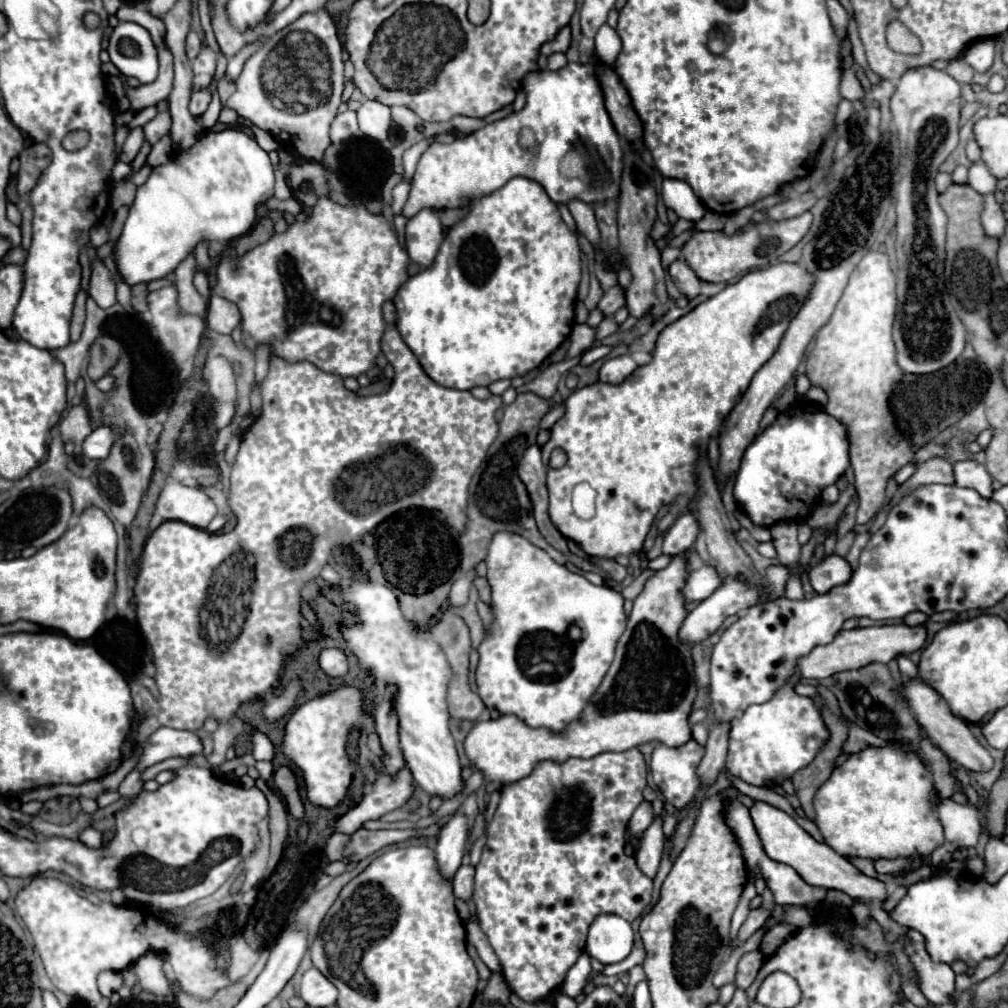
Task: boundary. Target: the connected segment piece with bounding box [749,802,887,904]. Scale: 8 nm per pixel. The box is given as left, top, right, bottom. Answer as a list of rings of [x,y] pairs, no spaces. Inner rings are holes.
[[[755,802],[755,806],[749,810],[753,824],[757,828],[757,834],[763,842],[765,854],[771,860],[789,864],[791,868],[797,870],[797,874],[813,884],[813,886],[821,886],[827,890],[841,890],[845,894],[849,894],[855,900],[861,900],[865,904],[869,902],[885,902],[887,898],[887,890],[885,884],[877,878],[869,878],[865,876],[861,870],[857,870],[847,858],[839,856],[837,852],[833,852],[833,848],[829,848],[825,842],[817,842],[815,838],[811,838],[789,814],[785,814],[783,810],[765,804],[765,802]]]

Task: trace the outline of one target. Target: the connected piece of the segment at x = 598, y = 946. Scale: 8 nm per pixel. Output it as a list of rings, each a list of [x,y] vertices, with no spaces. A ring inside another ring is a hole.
[[[601,914],[589,928],[587,954],[603,966],[621,962],[631,954],[633,930],[627,920],[615,914]]]

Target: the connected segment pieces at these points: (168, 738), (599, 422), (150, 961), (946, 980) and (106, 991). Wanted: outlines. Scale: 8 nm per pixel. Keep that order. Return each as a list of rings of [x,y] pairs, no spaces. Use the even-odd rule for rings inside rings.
[[[159,728],[145,744],[139,764],[139,770],[145,770],[157,762],[163,762],[171,756],[189,758],[203,752],[203,742],[195,732],[173,730],[173,728]]]
[[[779,262],[779,264],[773,264],[773,266],[767,266],[767,268],[759,268],[759,270],[751,270],[747,272],[739,282],[735,284],[729,284],[725,290],[721,290],[719,294],[711,296],[709,300],[701,302],[695,310],[691,310],[689,314],[685,314],[683,318],[679,318],[677,322],[669,324],[657,338],[657,344],[655,344],[655,352],[653,352],[653,360],[645,366],[639,366],[623,384],[619,386],[613,386],[613,384],[603,384],[603,382],[597,382],[597,384],[591,384],[591,386],[585,386],[585,388],[579,388],[575,390],[563,404],[567,408],[565,416],[551,428],[551,438],[549,442],[541,448],[543,452],[543,464],[549,464],[549,458],[551,458],[551,452],[555,448],[561,448],[565,450],[567,454],[567,464],[561,466],[561,468],[549,468],[547,472],[547,488],[549,488],[549,516],[551,516],[551,522],[557,526],[557,530],[565,536],[565,538],[571,538],[575,540],[583,550],[585,554],[589,556],[603,556],[603,558],[617,558],[617,556],[629,556],[633,552],[641,552],[643,548],[643,540],[645,536],[649,534],[649,530],[655,526],[657,530],[665,532],[673,522],[675,518],[689,508],[689,500],[693,500],[693,464],[697,462],[697,456],[701,452],[707,450],[707,442],[711,436],[717,436],[719,430],[721,430],[721,424],[725,420],[725,416],[733,410],[733,406],[737,404],[737,400],[741,400],[741,396],[745,394],[745,388],[749,388],[749,382],[751,378],[755,376],[755,372],[773,356],[773,352],[777,350],[791,318],[799,312],[799,308],[803,306],[805,298],[809,296],[809,290],[813,288],[815,284],[815,276],[811,272],[807,272],[803,266],[795,264],[795,262]],[[579,482],[589,482],[595,490],[597,490],[597,514],[589,520],[581,520],[579,516],[575,516],[573,508],[571,508],[571,492],[575,488],[575,484]]]
[[[145,954],[135,966],[133,972],[137,974],[137,980],[143,990],[157,994],[157,996],[169,996],[179,992],[179,984],[169,980],[163,972],[163,958],[157,954]]]
[[[917,930],[907,932],[905,952],[917,970],[919,988],[933,1004],[949,1004],[955,994],[955,972],[945,962],[933,962],[925,950],[925,938]]]
[[[101,972],[101,976],[99,976],[99,992],[105,998],[109,998],[113,992],[117,992],[121,988],[121,984],[123,984],[123,980],[121,980],[119,972]]]

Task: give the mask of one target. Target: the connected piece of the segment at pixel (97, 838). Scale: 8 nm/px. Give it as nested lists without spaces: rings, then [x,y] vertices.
[[[85,828],[81,834],[79,834],[79,840],[83,844],[87,844],[89,848],[99,848],[102,845],[102,832],[95,830],[95,828]]]

